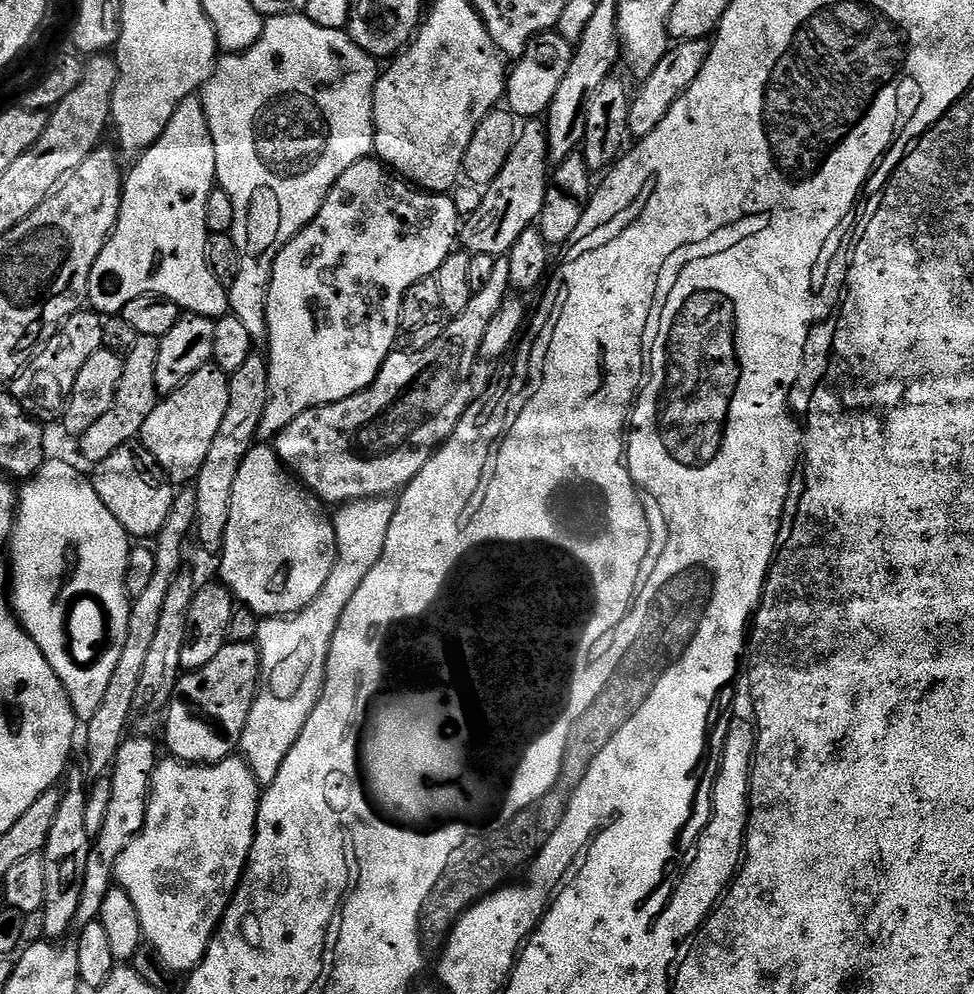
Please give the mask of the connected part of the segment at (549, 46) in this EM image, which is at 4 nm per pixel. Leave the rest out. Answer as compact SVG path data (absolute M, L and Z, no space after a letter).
M554 30L535 36L508 73L507 111L517 118L543 117L554 102L554 94L558 94L558 86L562 86L562 78L566 78L566 70L570 70L573 51L574 45Z

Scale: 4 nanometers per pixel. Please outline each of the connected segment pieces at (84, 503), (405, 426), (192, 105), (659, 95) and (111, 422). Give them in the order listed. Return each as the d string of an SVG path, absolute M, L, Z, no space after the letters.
M45 459L44 465L38 469L36 475L27 477L25 488L21 487L18 492L18 507L16 509L16 525L12 531L10 549L12 548L12 564L10 563L10 607L16 614L22 627L28 631L30 638L42 650L46 662L58 674L62 686L72 703L72 709L77 721L87 722L94 718L98 705L102 702L102 697L106 695L106 689L110 682L110 677L114 674L114 669L118 667L118 658L122 655L122 646L126 646L126 630L130 626L130 610L132 609L130 597L126 590L126 562L133 545L127 530L106 510L106 502L98 498L98 490L94 490L91 479L87 475L83 476L72 464L67 464L64 460Z
M500 258L490 274L490 282L486 282L482 290L473 292L470 306L466 306L462 314L445 323L438 342L417 352L393 350L370 387L342 402L321 404L318 408L306 410L282 429L274 438L274 447L285 468L328 506L343 506L353 500L388 498L407 488L437 448L452 436L452 431L464 417L473 399L468 379L471 367L480 356L482 334L486 334L486 326L490 326L494 314L498 314L498 306L502 306L509 296L510 262Z
M199 95L187 96L178 106L178 110L174 110L174 118L170 118L166 130L162 130L162 134L154 144L139 153L138 159L140 161L133 166L132 173L127 173L124 176L124 193L120 196L120 213L116 228L106 242L102 254L98 254L98 262L94 262L94 270L90 270L87 303L101 314L120 314L123 313L127 304L134 302L134 298L161 296L162 298L170 298L170 302L174 302L185 313L194 316L219 318L225 315L229 311L228 289L218 282L218 278L214 278L214 274L206 262L206 246L210 235L206 226L206 198L210 198L212 189L216 184L216 155L214 154L212 135L208 129L208 119L204 113L203 99Z
M681 40L669 47L662 62L658 62L658 66L654 66L654 74L645 78L639 85L640 89L637 92L635 89L634 95L631 97L628 105L629 137L649 136L658 126L658 122L662 122L662 118L666 118L670 106L674 106L674 102L678 102L678 98L682 98L684 91L698 78L708 57L709 47L708 40Z
M137 336L134 346L124 356L122 382L118 382L114 406L110 406L110 410L106 410L106 414L102 414L102 418L98 418L98 422L94 422L94 426L90 426L90 430L86 430L86 434L78 438L80 452L89 460L89 465L100 464L106 458L110 458L110 454L114 454L118 446L133 443L139 437L146 418L150 418L150 414L155 410L158 393L154 372L158 366L159 345L157 337Z

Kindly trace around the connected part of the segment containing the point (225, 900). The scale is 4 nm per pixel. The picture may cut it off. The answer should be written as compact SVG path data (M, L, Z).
M175 758L167 759L161 759L156 765L152 775L152 790L148 794L146 822L139 834L130 842L130 846L126 846L126 850L122 850L116 867L115 883L122 890L126 890L126 894L130 894L130 902L134 902L134 910L138 910L138 918L144 931L144 940L152 947L156 955L160 956L162 962L166 962L166 966L170 966L173 972L188 974L202 962L212 941L212 936L218 931L220 922L230 906L232 896L244 876L244 868L248 865L250 850L254 846L262 786L254 778L247 760L243 758L220 760L217 764L185 764L184 761Z

